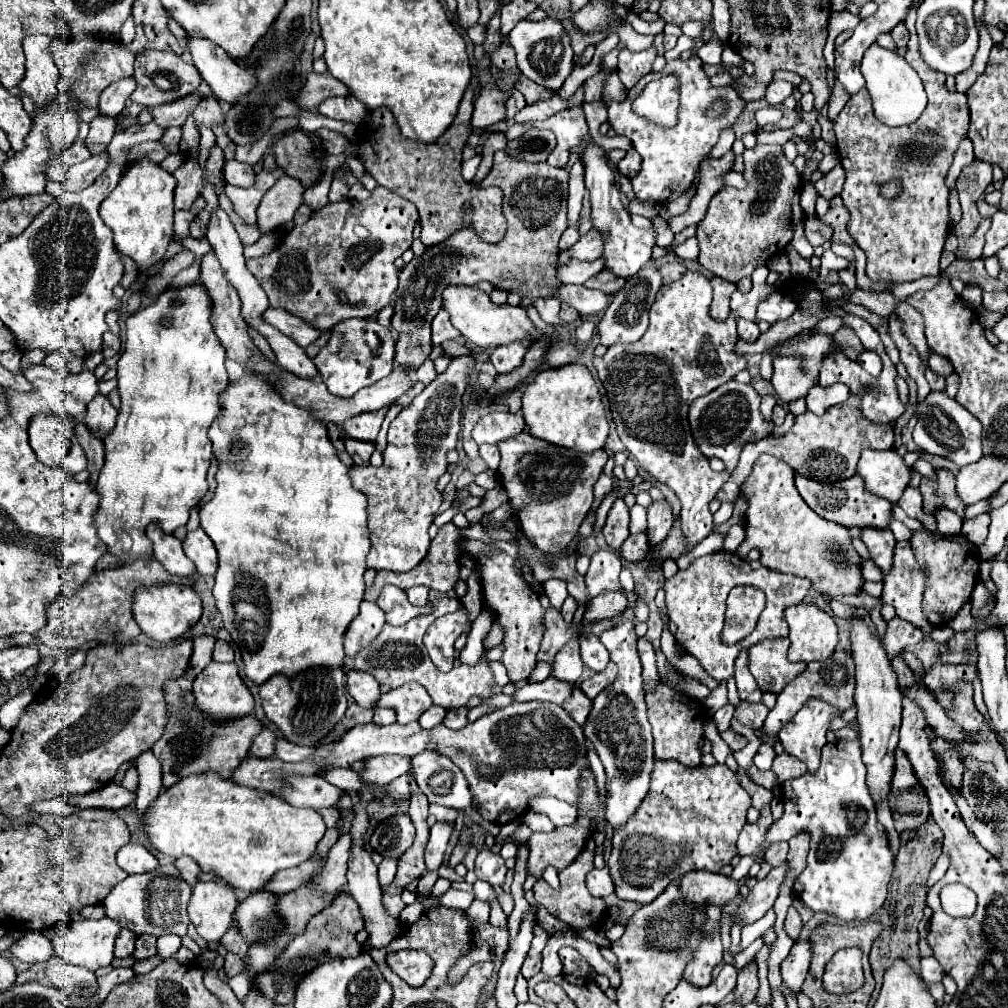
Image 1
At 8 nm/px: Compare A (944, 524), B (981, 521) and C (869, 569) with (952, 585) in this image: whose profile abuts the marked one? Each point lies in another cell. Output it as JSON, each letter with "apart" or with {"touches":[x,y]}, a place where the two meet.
{"A":{"touches":[951,536]},"B":{"touches":[969,540]},"C":"apart"}

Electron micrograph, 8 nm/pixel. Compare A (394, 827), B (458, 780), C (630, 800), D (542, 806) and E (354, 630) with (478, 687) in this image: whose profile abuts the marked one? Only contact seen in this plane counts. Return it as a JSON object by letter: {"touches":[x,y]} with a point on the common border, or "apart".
{"A":"apart","B":"apart","C":"apart","D":"apart","E":{"touches":[368,645]}}

